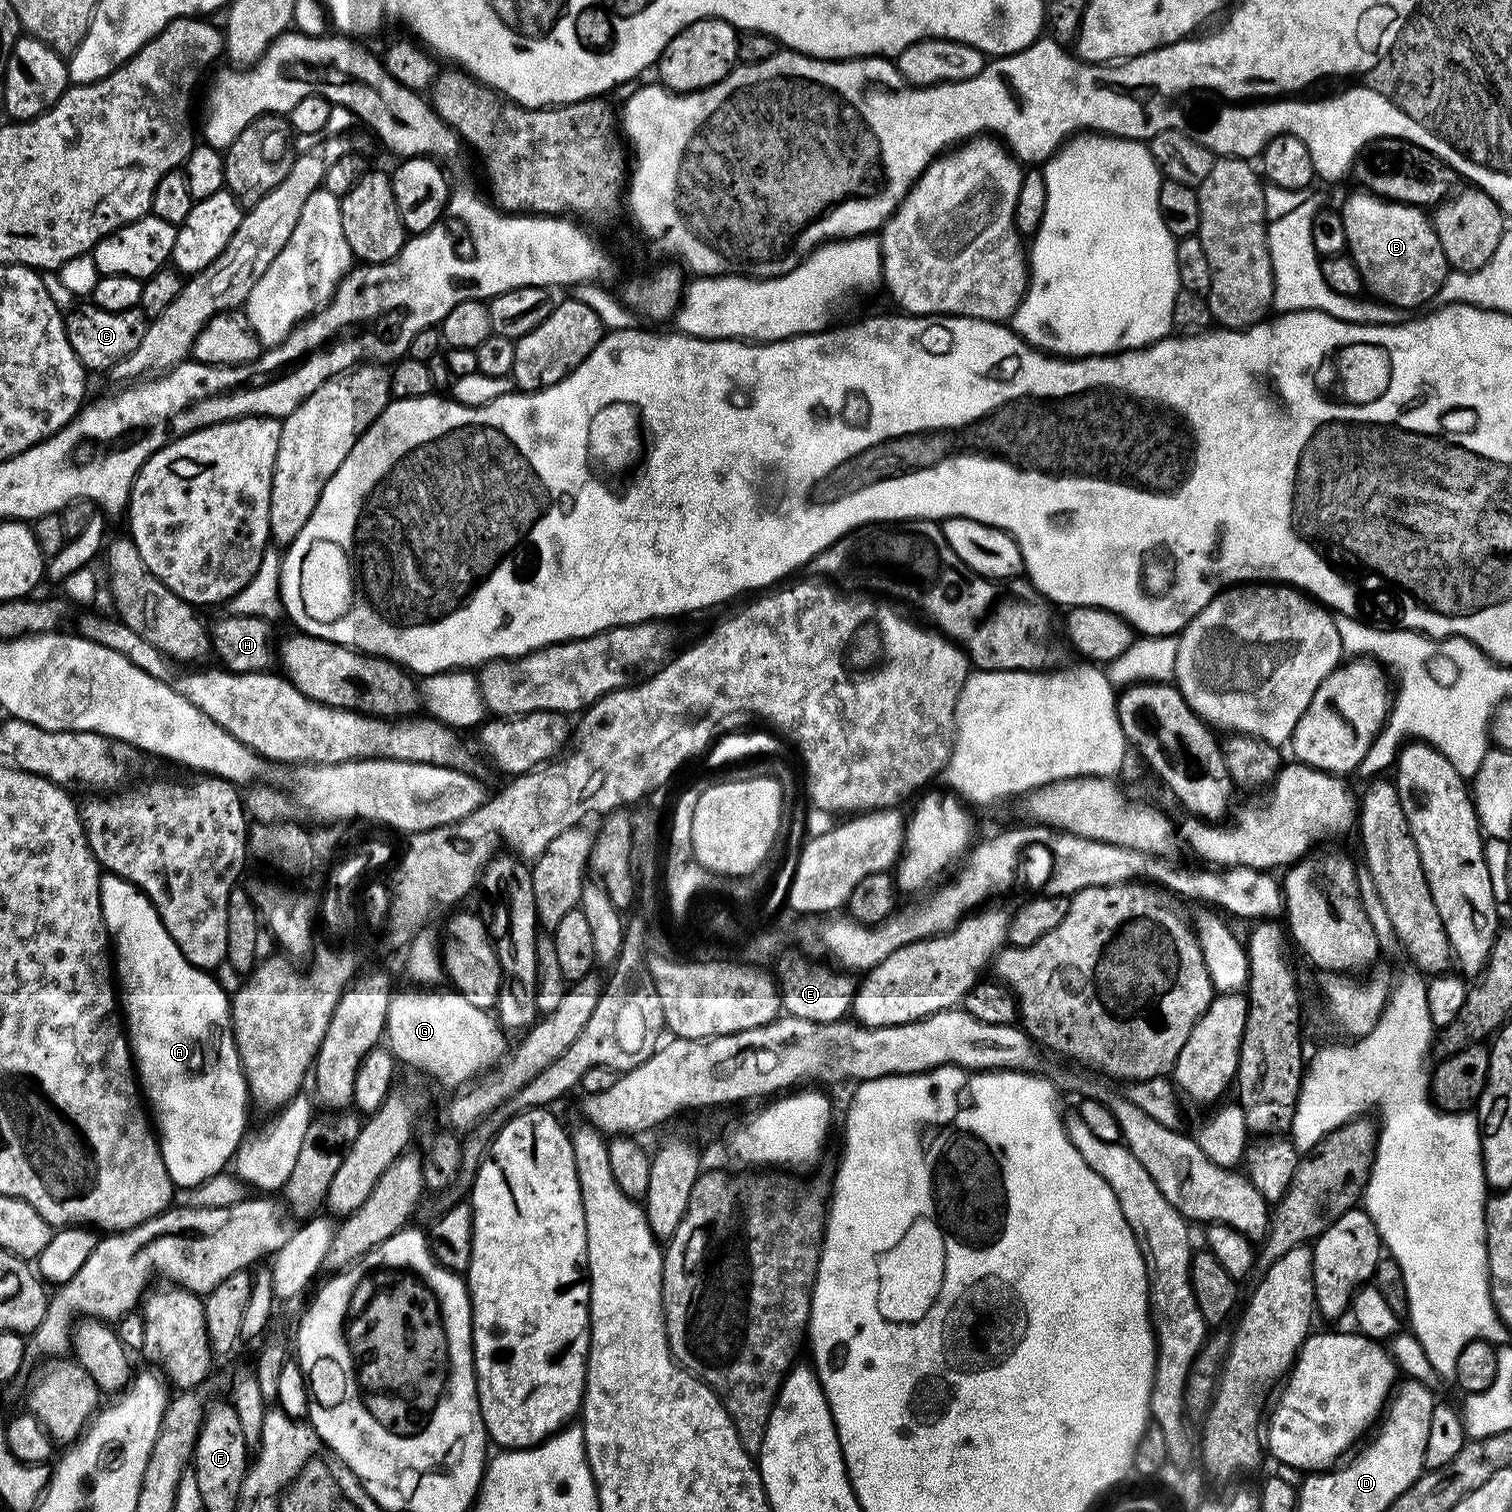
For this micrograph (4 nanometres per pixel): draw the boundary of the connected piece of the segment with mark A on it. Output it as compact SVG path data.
M104 874L100 877L100 901L102 902L104 925L108 928L109 937L114 938L114 972L118 977L118 992L122 997L122 1016L126 1021L126 1031L134 1057L134 1068L138 1073L138 1084L146 1097L147 1107L149 1109L156 1108L157 1114L160 1115L160 1128L158 1124L160 1153L166 1162L166 1170L170 1174L173 1185L177 1189L194 1188L203 1183L204 1180L210 1179L212 1175L218 1175L225 1171L236 1155L241 1141L246 1136L244 1127L248 1124L250 1097L248 1083L244 1077L243 1067L240 1065L238 1046L235 1044L235 1036L232 1033L230 996L227 991L224 993L223 986L212 977L215 975L209 974L205 969L195 968L193 964L186 962L182 950L178 950L174 938L170 938L166 926L161 922L159 914L156 913L156 908L139 888L123 880L121 876Z

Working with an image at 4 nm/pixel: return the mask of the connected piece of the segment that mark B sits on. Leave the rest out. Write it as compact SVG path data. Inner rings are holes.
M1367 190L1359 191L1345 202L1339 214L1346 226L1347 255L1358 266L1365 289L1372 291L1377 301L1391 304L1393 308L1413 310L1427 300L1435 301L1450 269L1429 213L1412 204L1395 204Z

